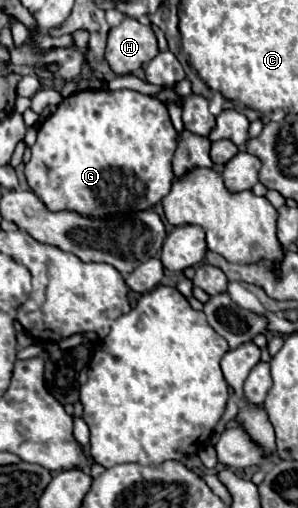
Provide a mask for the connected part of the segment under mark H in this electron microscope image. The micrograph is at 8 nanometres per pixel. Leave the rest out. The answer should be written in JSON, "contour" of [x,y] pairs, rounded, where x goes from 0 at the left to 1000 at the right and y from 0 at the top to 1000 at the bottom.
{"contour":[[[419,33],[406,49],[366,61],[352,120],[386,148],[433,148],[500,124],[520,108],[527,77],[500,49],[473,49],[446,33]]]}

